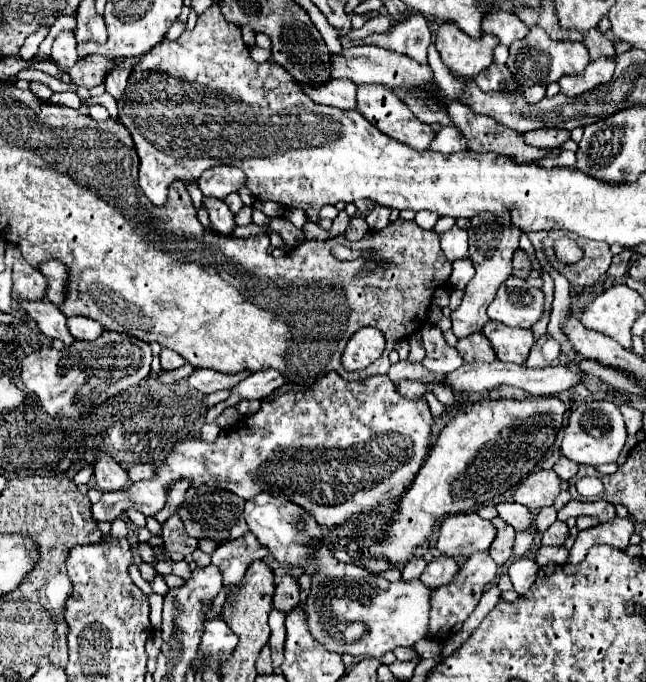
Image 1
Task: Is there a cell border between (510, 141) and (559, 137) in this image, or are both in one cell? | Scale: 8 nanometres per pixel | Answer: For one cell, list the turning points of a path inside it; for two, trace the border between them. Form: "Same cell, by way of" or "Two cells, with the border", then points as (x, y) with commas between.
Two cells, with the border (524, 135), (525, 143), (528, 146), (541, 149), (560, 148)

